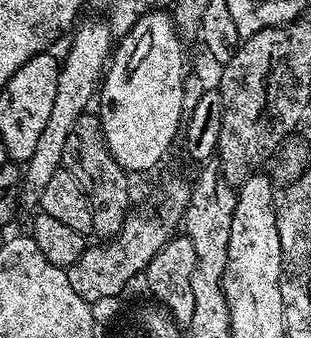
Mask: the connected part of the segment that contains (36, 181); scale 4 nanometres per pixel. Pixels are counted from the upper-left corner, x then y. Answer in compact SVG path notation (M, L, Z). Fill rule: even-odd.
M103 18L88 19L77 22L71 32L72 44L68 52L62 55L60 72L58 73L58 93L54 93L54 109L50 109L50 117L46 121L46 129L42 129L42 137L38 137L38 146L34 149L34 157L30 157L22 171L22 203L23 206L35 208L40 201L42 189L46 189L50 177L61 170L62 148L66 145L66 137L78 121L80 115L89 110L88 102L97 98L110 59L114 36Z

